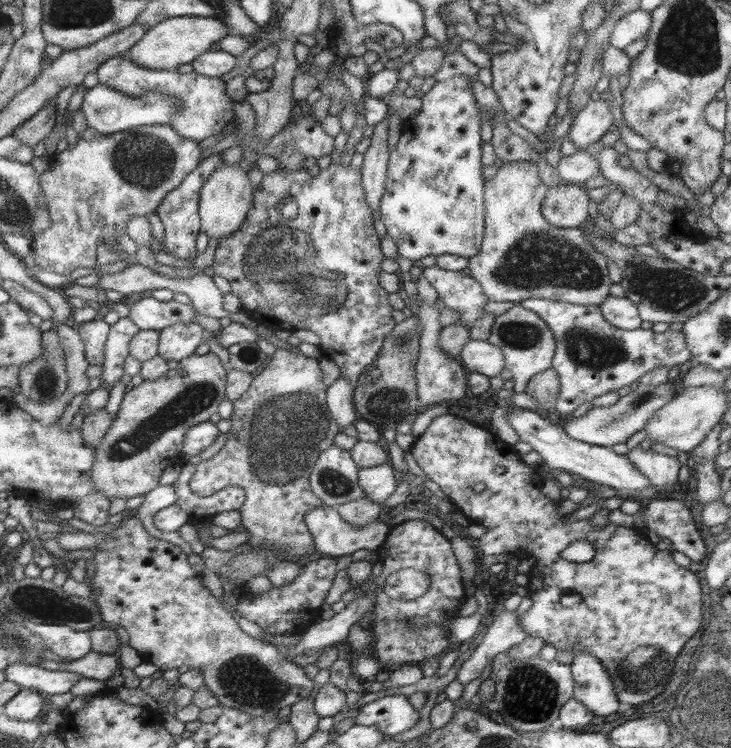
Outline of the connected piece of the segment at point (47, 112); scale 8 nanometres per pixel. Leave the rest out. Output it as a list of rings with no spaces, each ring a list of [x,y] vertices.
[[[44,105],[31,118],[15,127],[11,135],[19,139],[21,143],[34,147],[39,140],[46,138],[52,132],[55,122],[55,110],[56,108],[53,105]]]

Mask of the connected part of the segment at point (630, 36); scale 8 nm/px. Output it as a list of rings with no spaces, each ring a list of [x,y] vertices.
[[[638,9],[625,14],[613,27],[610,45],[623,50],[627,44],[645,39],[649,25],[651,25],[651,16],[643,10]]]

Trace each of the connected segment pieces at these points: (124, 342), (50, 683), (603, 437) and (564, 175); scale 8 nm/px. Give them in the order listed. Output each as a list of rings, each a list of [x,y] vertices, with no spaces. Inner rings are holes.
[[[128,316],[119,317],[110,326],[104,343],[104,360],[100,365],[103,370],[100,375],[101,383],[107,390],[123,376],[123,364],[128,356],[129,342],[137,331],[138,328]]]
[[[9,664],[3,670],[4,678],[21,689],[35,689],[45,696],[70,692],[82,676],[75,672],[47,670],[35,664]]]
[[[667,380],[657,384],[657,386],[639,384],[634,390],[630,390],[628,394],[622,397],[619,396],[617,401],[610,406],[593,406],[584,415],[567,419],[563,425],[563,431],[575,440],[597,446],[610,448],[613,444],[625,443],[632,434],[644,428],[645,423],[653,416],[654,412],[669,402],[678,390],[679,386],[674,380]]]
[[[579,150],[569,156],[561,157],[557,162],[556,169],[561,182],[607,183],[599,170],[599,158],[589,150]]]

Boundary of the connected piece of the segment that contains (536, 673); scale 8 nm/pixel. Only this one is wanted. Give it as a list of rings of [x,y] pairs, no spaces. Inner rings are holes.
[[[505,651],[496,654],[488,677],[493,681],[495,710],[501,715],[502,723],[509,724],[517,732],[547,729],[575,689],[568,664],[555,659],[543,660],[539,655],[511,662]]]

